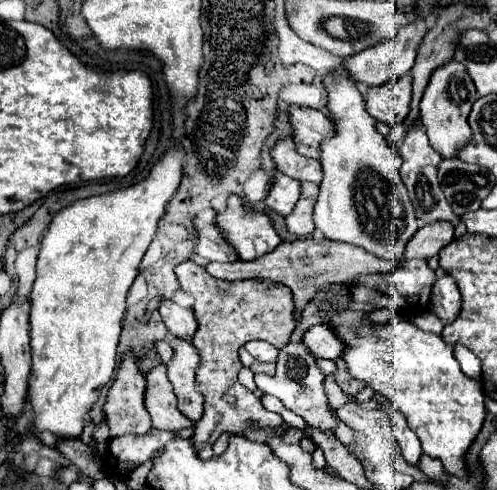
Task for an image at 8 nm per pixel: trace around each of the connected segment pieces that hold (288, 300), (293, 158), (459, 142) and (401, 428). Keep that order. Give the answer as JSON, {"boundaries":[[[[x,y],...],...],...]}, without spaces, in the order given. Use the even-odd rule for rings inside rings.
{"boundaries":[[[[183,262],[175,268],[177,280],[181,284],[181,288],[193,296],[195,304],[195,318],[197,318],[197,332],[193,334],[193,344],[197,344],[197,350],[201,352],[201,368],[197,370],[197,386],[205,396],[205,414],[203,418],[195,424],[195,434],[193,440],[197,444],[197,452],[203,460],[207,460],[207,456],[213,454],[213,444],[215,440],[221,436],[221,432],[231,432],[231,434],[243,434],[245,428],[251,422],[257,422],[259,426],[267,428],[279,428],[281,426],[281,416],[275,412],[269,412],[263,408],[259,396],[253,396],[251,390],[247,390],[245,386],[241,386],[237,374],[241,370],[241,360],[239,360],[239,348],[243,344],[247,344],[249,340],[267,340],[269,344],[287,344],[291,332],[295,330],[295,320],[293,320],[293,294],[291,290],[281,284],[281,282],[273,282],[273,280],[241,280],[241,282],[221,282],[221,280],[213,280],[213,276],[209,276],[205,272],[203,266],[195,264],[195,262]],[[217,288],[225,288],[225,292],[229,292],[229,296],[217,296]]],[[[283,136],[275,142],[271,148],[271,158],[275,160],[277,168],[295,178],[295,180],[309,180],[309,182],[321,182],[321,164],[319,160],[305,158],[295,152],[295,142],[291,136]]],[[[449,60],[449,64],[443,64],[441,68],[435,68],[431,72],[419,110],[429,142],[437,152],[441,152],[443,158],[453,158],[457,154],[457,148],[465,146],[471,140],[471,128],[467,124],[467,116],[471,112],[473,100],[477,100],[477,90],[473,80],[469,78],[465,64],[457,60]]],[[[391,408],[391,424],[393,424],[393,434],[401,446],[401,454],[403,458],[411,464],[411,466],[419,466],[419,458],[423,454],[421,444],[417,440],[417,436],[409,430],[405,418],[401,412],[397,412],[397,408]]]]}

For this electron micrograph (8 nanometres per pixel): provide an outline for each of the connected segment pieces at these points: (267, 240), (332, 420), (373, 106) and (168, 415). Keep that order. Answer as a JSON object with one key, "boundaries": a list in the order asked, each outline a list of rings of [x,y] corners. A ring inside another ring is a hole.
{"boundaries":[[[[229,196],[227,208],[215,214],[215,226],[243,262],[257,260],[281,244],[271,218],[245,206],[239,196]]],[[[287,344],[279,350],[275,376],[267,376],[267,374],[257,374],[255,376],[255,384],[261,392],[277,396],[285,404],[285,408],[289,408],[291,412],[301,416],[307,426],[323,430],[323,432],[327,432],[327,430],[335,432],[337,426],[341,424],[341,420],[327,400],[323,380],[325,380],[323,372],[317,368],[315,358],[309,356],[309,350],[303,344]]],[[[411,72],[399,76],[393,82],[385,82],[377,88],[367,88],[365,110],[379,122],[387,122],[391,128],[401,126],[409,114],[411,104]]],[[[159,364],[147,374],[145,410],[151,416],[153,428],[175,432],[193,426],[193,422],[177,410],[177,400],[167,380],[167,368],[163,364]]]]}

